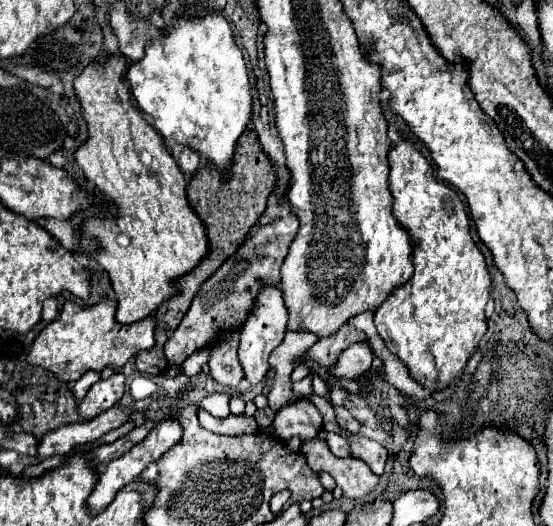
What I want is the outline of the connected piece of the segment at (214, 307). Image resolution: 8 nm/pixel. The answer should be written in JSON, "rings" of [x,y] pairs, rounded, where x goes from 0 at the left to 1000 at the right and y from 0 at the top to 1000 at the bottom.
{"rings":[[[532,405],[510,416],[495,416],[488,428],[456,439],[456,454],[441,458],[434,473],[423,485],[416,485],[401,500],[401,508],[362,542],[333,606],[325,610],[325,618],[297,656],[304,690],[329,694],[336,679],[394,648],[427,614],[438,618],[445,610],[463,557],[477,542],[506,538],[506,504],[535,443],[539,443],[539,413]]]}

